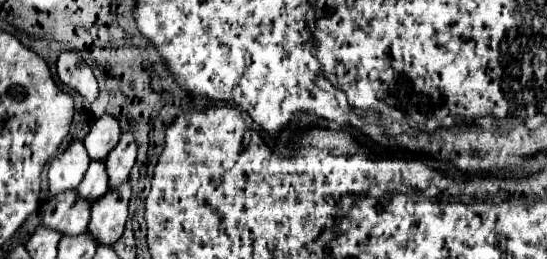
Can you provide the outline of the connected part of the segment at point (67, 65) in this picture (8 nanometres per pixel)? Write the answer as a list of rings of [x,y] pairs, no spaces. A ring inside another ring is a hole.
[[[63,51],[57,59],[57,77],[67,87],[75,89],[87,101],[97,97],[97,79],[85,59],[75,51]]]

